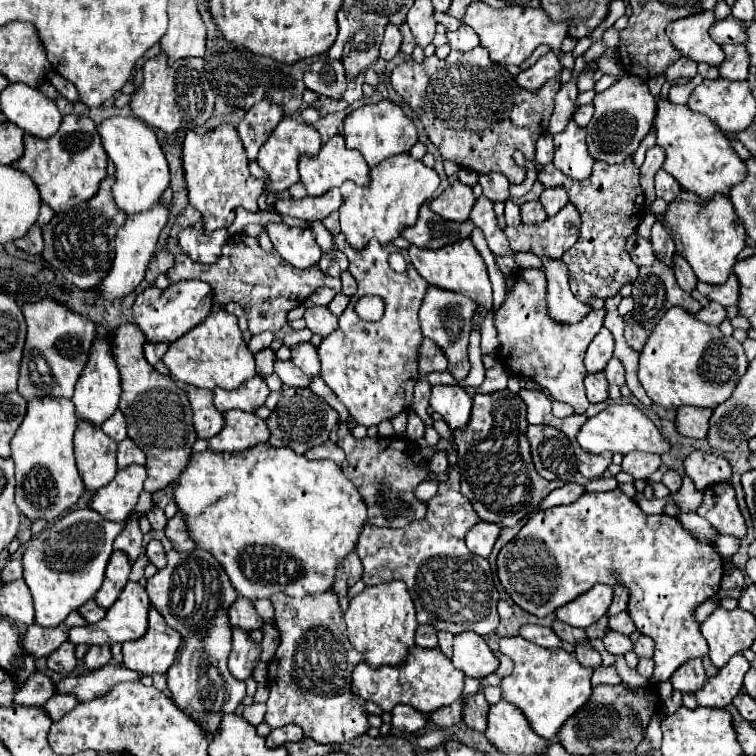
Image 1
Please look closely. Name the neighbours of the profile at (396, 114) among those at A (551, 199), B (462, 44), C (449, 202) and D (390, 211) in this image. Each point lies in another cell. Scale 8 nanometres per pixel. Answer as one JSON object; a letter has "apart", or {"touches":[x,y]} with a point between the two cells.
{"A":"apart","B":"apart","C":"apart","D":{"touches":[390,158]}}

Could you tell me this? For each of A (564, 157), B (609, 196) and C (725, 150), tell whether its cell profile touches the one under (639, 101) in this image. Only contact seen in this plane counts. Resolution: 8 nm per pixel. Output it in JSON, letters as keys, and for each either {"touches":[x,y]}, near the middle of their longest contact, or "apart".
{"A":{"touches":[587,146]},"B":{"touches":[613,163]},"C":{"touches":[655,114]}}

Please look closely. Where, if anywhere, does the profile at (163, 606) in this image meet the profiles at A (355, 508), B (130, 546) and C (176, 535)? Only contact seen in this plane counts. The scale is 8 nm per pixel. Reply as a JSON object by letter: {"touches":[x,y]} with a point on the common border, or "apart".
{"A":{"touches":[221,565]},"B":"apart","C":{"touches":[184,550]}}

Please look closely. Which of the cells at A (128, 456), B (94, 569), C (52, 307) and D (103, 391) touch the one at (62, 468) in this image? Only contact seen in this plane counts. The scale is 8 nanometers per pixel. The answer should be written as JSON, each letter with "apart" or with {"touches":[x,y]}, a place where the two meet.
{"A":"apart","B":{"touches":[58,517]},"C":{"touches":[50,396]},"D":{"touches":[74,408]}}

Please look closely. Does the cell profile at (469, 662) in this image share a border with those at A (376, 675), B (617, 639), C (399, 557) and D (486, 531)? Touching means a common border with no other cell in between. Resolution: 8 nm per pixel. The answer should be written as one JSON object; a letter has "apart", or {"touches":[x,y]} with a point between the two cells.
{"A":{"touches":[457,667]},"B":"apart","C":{"touches":[471,631]},"D":"apart"}

